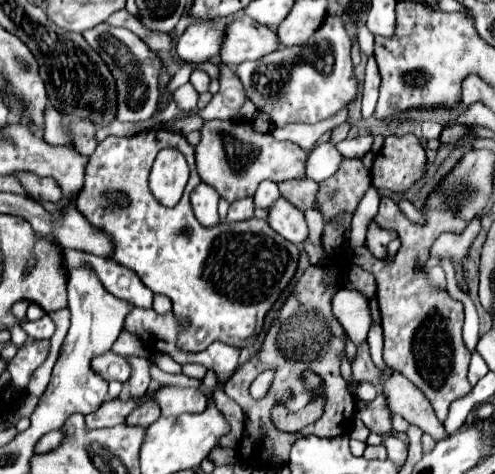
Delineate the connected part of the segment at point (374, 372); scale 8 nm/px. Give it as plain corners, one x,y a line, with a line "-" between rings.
367,342
359,344
357,346
357,354
355,354
353,362
351,362
351,380
353,382
367,380
373,386
377,386
379,384
379,376
381,376
381,372
375,368
375,364
369,358
369,346
367,346

